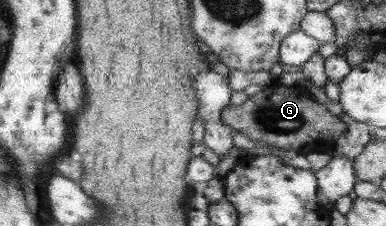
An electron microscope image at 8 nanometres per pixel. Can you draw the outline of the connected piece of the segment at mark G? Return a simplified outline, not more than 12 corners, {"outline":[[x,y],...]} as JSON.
{"outline":[[278,79],[219,119],[251,141],[331,155],[347,132]]}

